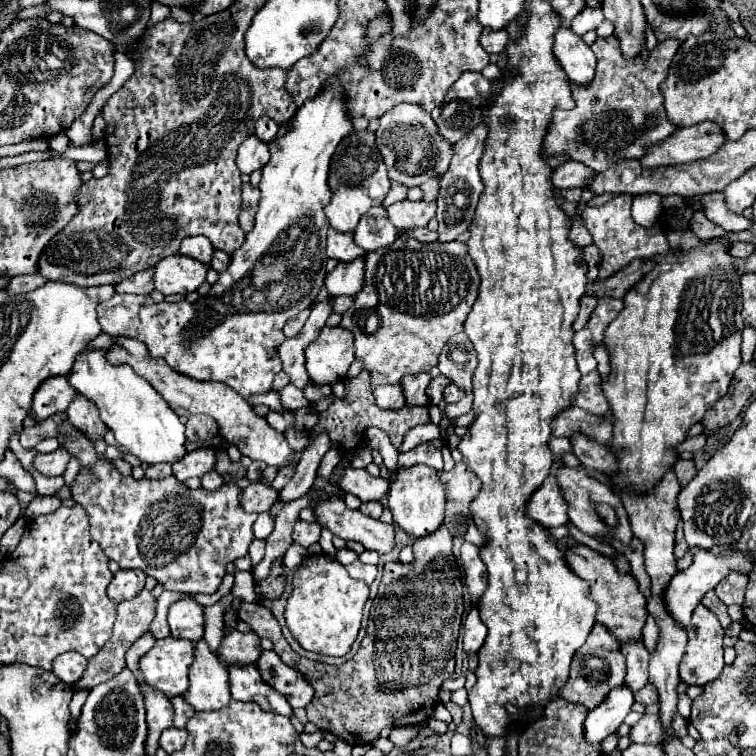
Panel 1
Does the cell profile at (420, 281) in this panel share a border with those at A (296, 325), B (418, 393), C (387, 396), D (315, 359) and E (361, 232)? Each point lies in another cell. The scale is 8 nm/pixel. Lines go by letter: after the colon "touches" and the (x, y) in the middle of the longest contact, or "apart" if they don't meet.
A: apart
B: touches (413, 374)
C: touches (386, 384)
D: touches (353, 338)
E: touches (385, 246)

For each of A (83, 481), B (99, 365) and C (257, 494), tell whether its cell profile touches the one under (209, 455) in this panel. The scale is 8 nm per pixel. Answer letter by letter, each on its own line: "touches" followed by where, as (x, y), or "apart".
A: touches (177, 479)
B: touches (179, 458)
C: apart

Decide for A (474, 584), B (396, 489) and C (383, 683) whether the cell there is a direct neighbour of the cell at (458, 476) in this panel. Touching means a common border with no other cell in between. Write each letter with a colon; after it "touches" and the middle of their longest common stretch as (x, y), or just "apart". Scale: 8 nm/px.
A: touches (473, 543)
B: touches (445, 496)
C: touches (449, 529)

